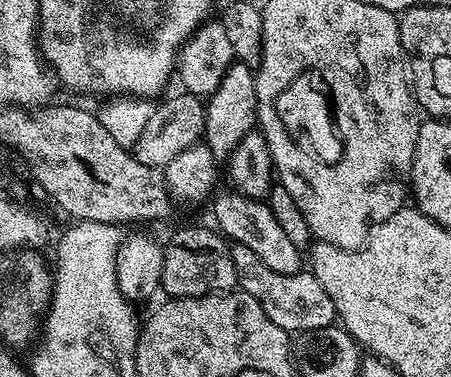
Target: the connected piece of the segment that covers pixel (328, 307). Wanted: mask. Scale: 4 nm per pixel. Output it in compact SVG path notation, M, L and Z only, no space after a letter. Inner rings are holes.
M233 244L230 247L230 256L234 260L240 291L258 300L271 318L271 322L275 322L275 326L279 326L284 332L290 334L314 332L320 328L330 327L337 320L337 311L331 302L331 297L327 294L327 290L323 290L319 278L315 278L312 271L278 274L242 244Z

